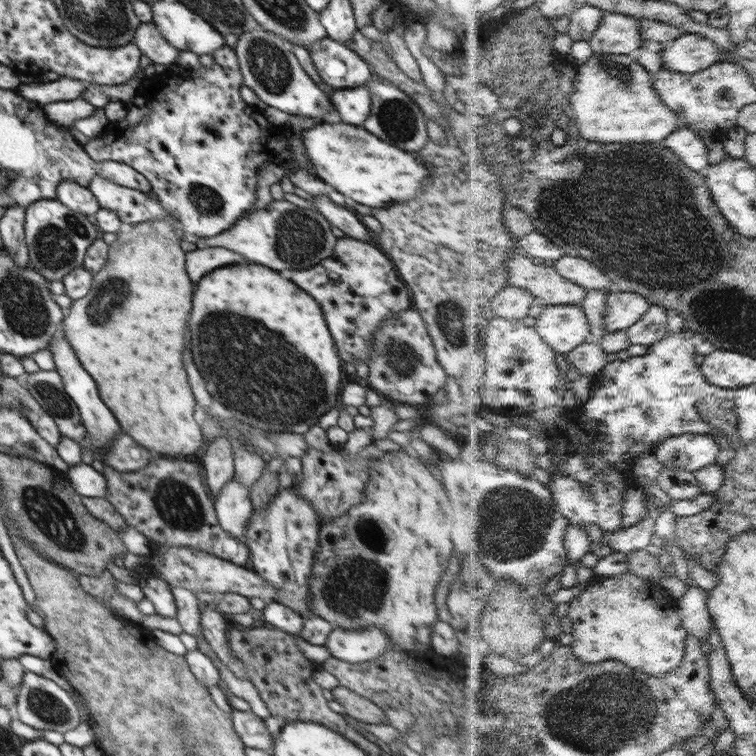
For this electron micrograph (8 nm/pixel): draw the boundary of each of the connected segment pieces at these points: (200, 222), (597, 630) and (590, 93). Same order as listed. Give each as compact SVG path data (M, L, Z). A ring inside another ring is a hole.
M225 44L213 52L216 62L211 68L200 68L198 76L184 76L184 78L170 78L162 82L156 90L150 90L150 94L135 96L129 103L124 104L129 114L124 120L110 122L106 126L104 135L97 139L90 139L83 146L88 156L96 162L114 161L127 164L145 176L150 183L152 194L144 194L131 188L120 187L112 183L102 175L94 176L90 181L88 190L97 199L100 209L113 211L124 228L134 224L148 221L166 221L172 224L174 234L180 240L194 242L192 238L212 238L220 232L228 230L238 218L247 212L258 200L256 195L258 174L264 162L274 162L270 151L278 152L278 164L283 166L286 160L289 162L289 173L296 179L302 177L301 166L303 161L310 162L306 156L301 140L304 126L302 120L306 117L292 117L290 125L285 129L281 126L274 136L270 136L270 128L273 127L264 116L264 112L254 107L254 104L246 104L242 100L243 74L238 66L237 54ZM274 140L274 144L267 147L267 141Z
M628 572L627 574L622 574L621 576L616 576L615 578L610 577L598 577L590 584L589 588L585 590L585 593L577 597L570 603L570 608L568 610L569 618L574 624L574 639L575 641L572 644L574 651L578 653L578 658L584 661L584 663L601 663L610 659L619 660L627 665L630 665L632 668L638 668L644 672L650 673L656 677L668 677L670 673L682 664L682 661L686 658L687 653L687 641L689 640L689 631L684 627L682 618L680 617L680 605L679 600L670 596L668 592L663 589L660 584L655 584L655 582L644 580L640 578L638 574L634 572Z
M594 53L587 62L580 66L579 70L580 77L573 97L573 106L578 114L578 122L582 124L582 134L586 138L598 140L598 142L664 143L677 132L681 115L662 99L655 85L655 76L648 72L643 64L638 63L638 59L632 60L628 54Z

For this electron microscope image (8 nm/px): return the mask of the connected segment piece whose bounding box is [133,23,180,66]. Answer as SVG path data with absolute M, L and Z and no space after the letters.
M140 23L134 33L133 43L138 46L141 54L150 58L154 64L176 65L180 50L168 44L154 24Z

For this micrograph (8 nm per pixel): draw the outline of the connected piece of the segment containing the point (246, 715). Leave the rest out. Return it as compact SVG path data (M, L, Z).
M232 711L232 722L236 734L248 748L268 751L273 746L272 734L268 732L265 720L252 711Z

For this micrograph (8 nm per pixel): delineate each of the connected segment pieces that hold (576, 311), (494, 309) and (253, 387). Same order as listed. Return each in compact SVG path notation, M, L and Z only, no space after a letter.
M578 304L544 306L536 327L558 352L568 355L593 332L585 306Z
M509 284L498 292L498 296L492 301L489 313L510 320L528 318L530 308L538 301L533 292Z
M232 264L232 266L224 266L224 268L218 268L214 272L206 274L194 290L188 326L190 326L192 358L194 358L194 364L198 366L198 370L202 372L202 378L206 380L208 392L212 394L214 400L218 400L220 404L230 408L234 412L234 418L242 420L241 423L262 431L303 435L304 432L318 424L318 420L323 414L341 405L338 395L340 388L338 386L342 382L342 360L338 357L334 339L330 334L328 325L326 325L320 304L314 297L310 296L310 293L298 288L292 280L284 280L278 272L274 272L266 266L260 266L260 264Z

